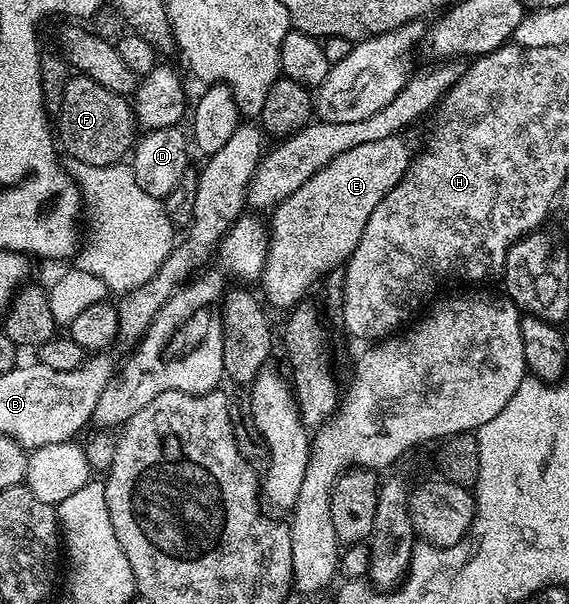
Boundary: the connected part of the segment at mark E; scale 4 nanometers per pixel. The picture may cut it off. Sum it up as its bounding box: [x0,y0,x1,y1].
[262,135,414,309]

